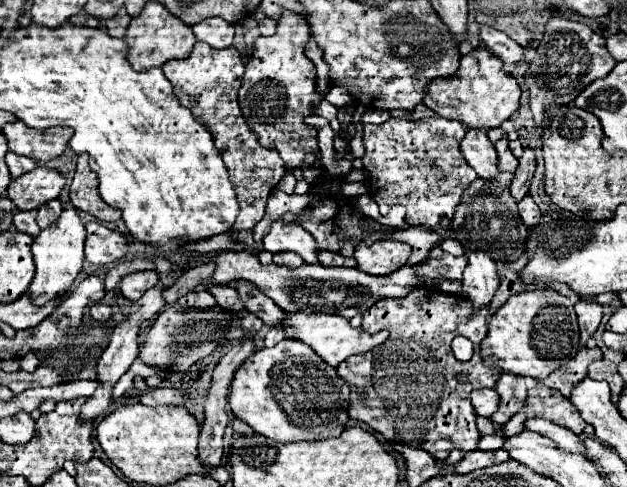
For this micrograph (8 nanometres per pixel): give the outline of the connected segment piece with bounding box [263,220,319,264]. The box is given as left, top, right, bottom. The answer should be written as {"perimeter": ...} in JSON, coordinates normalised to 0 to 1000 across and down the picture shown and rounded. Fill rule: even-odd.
{"perimeter":[[[439,452],[432,460],[432,476],[419,489],[423,513],[442,517],[470,517],[477,522],[486,542],[509,542],[509,513],[502,513],[502,489],[477,460],[448,460]]]}

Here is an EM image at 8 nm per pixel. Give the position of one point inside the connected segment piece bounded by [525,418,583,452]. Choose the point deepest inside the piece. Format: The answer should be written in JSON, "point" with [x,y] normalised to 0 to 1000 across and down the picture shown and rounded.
{"point":[898,897]}

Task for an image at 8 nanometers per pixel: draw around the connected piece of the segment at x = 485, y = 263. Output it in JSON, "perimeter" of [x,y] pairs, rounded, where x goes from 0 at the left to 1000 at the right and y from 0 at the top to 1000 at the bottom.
{"perimeter":[[[745,513],[748,542],[738,563],[738,608],[754,616],[758,632],[783,620],[793,587],[793,538],[774,513]]]}

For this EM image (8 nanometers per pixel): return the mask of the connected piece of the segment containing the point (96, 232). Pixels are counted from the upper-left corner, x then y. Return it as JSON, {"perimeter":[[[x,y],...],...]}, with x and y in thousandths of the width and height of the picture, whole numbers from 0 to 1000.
{"perimeter":[[[139,456],[136,530],[148,542],[171,542],[203,522],[203,493],[196,480],[167,468],[158,456]]]}

